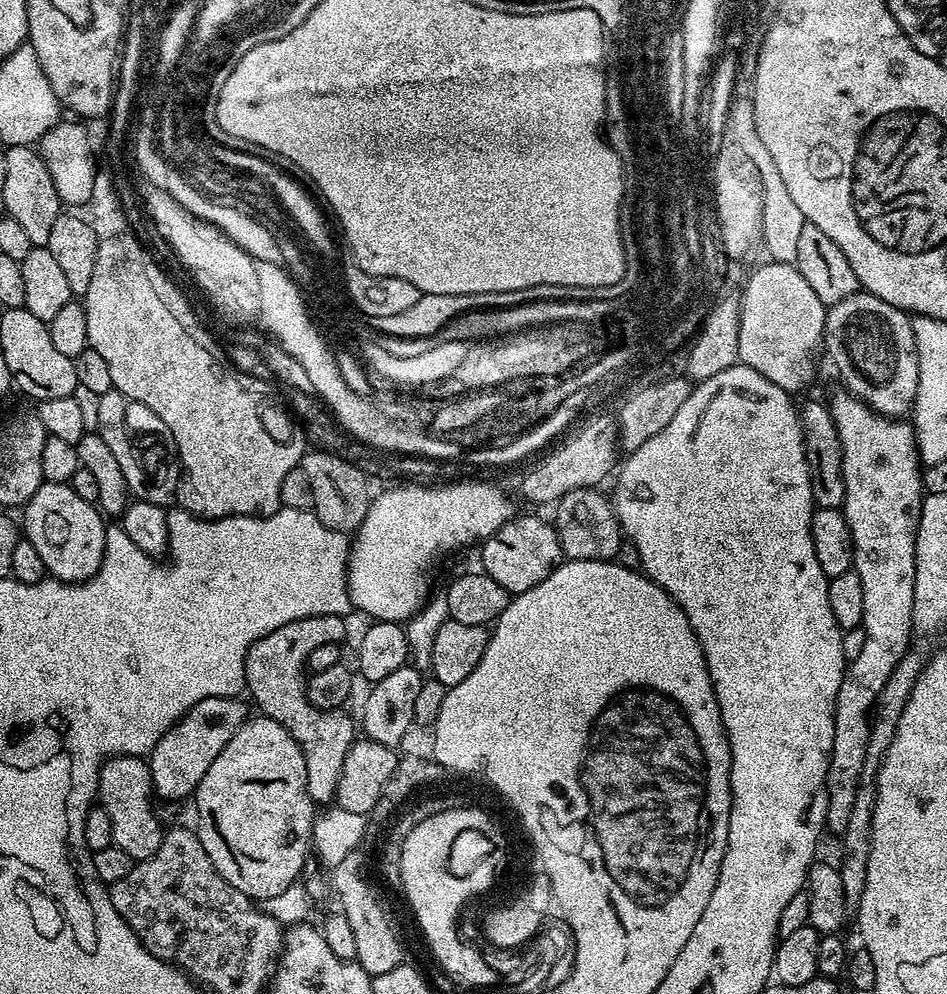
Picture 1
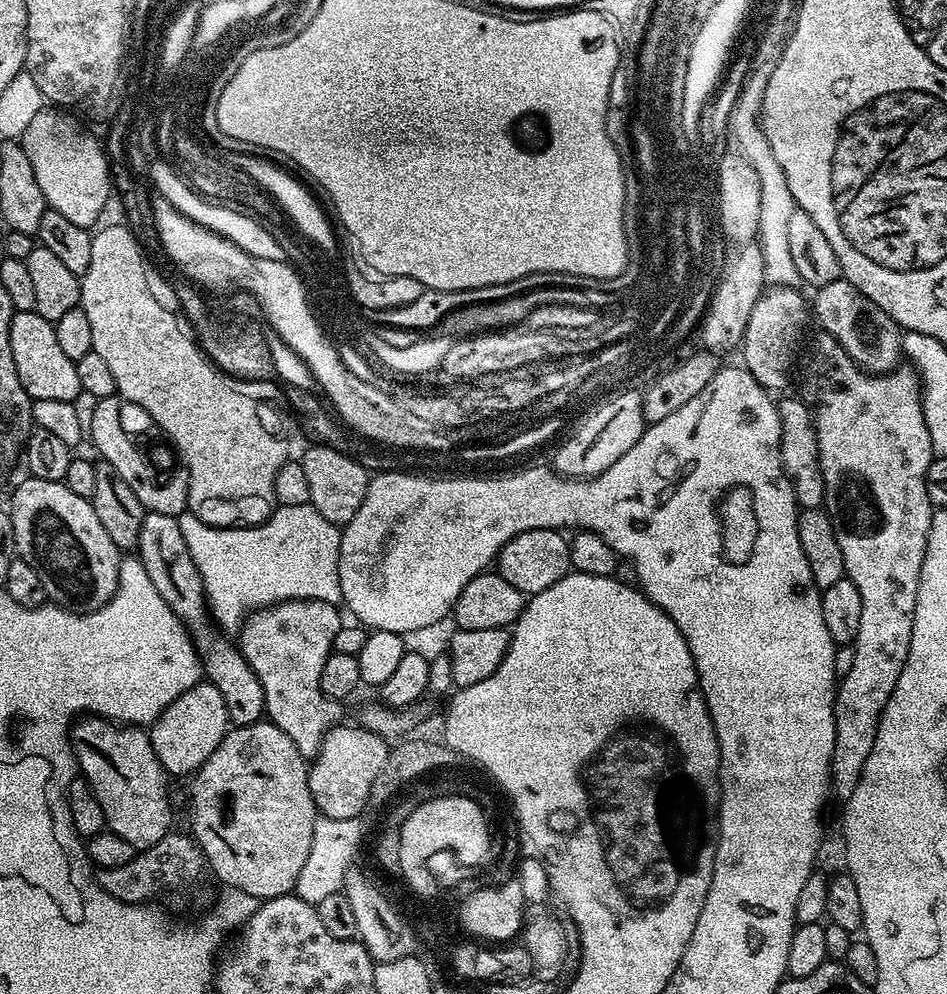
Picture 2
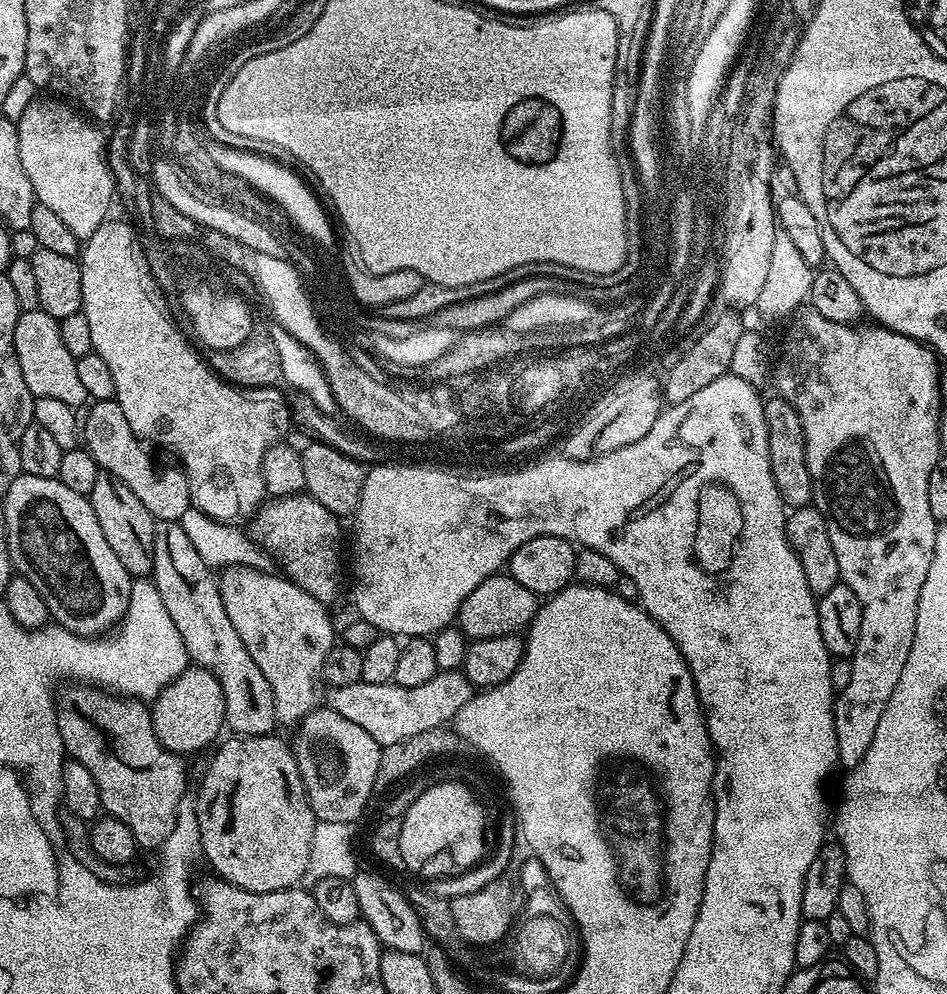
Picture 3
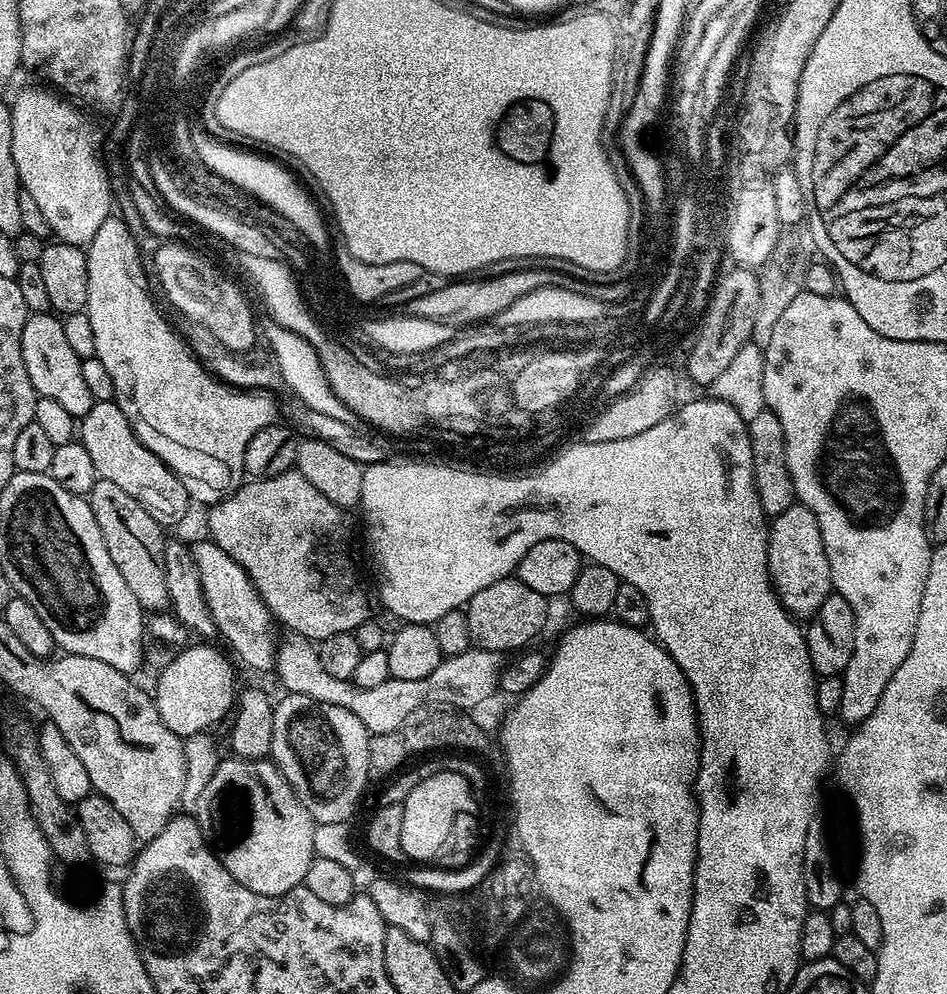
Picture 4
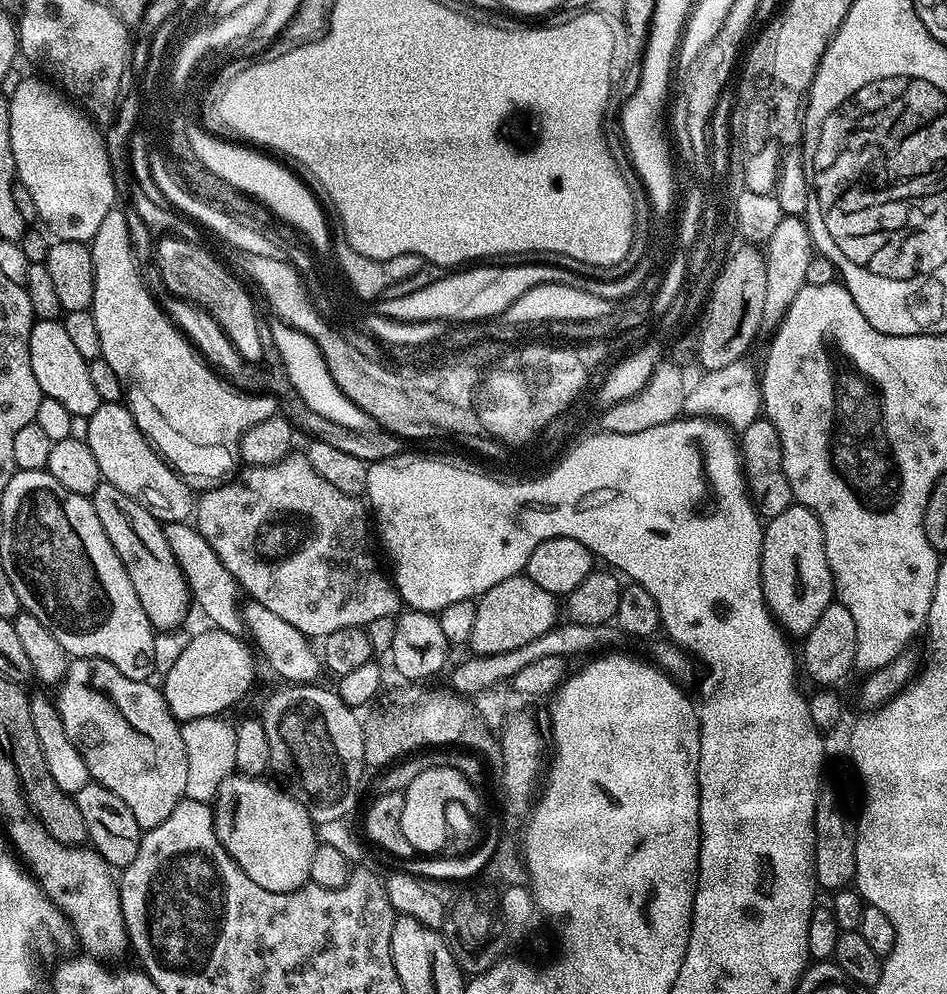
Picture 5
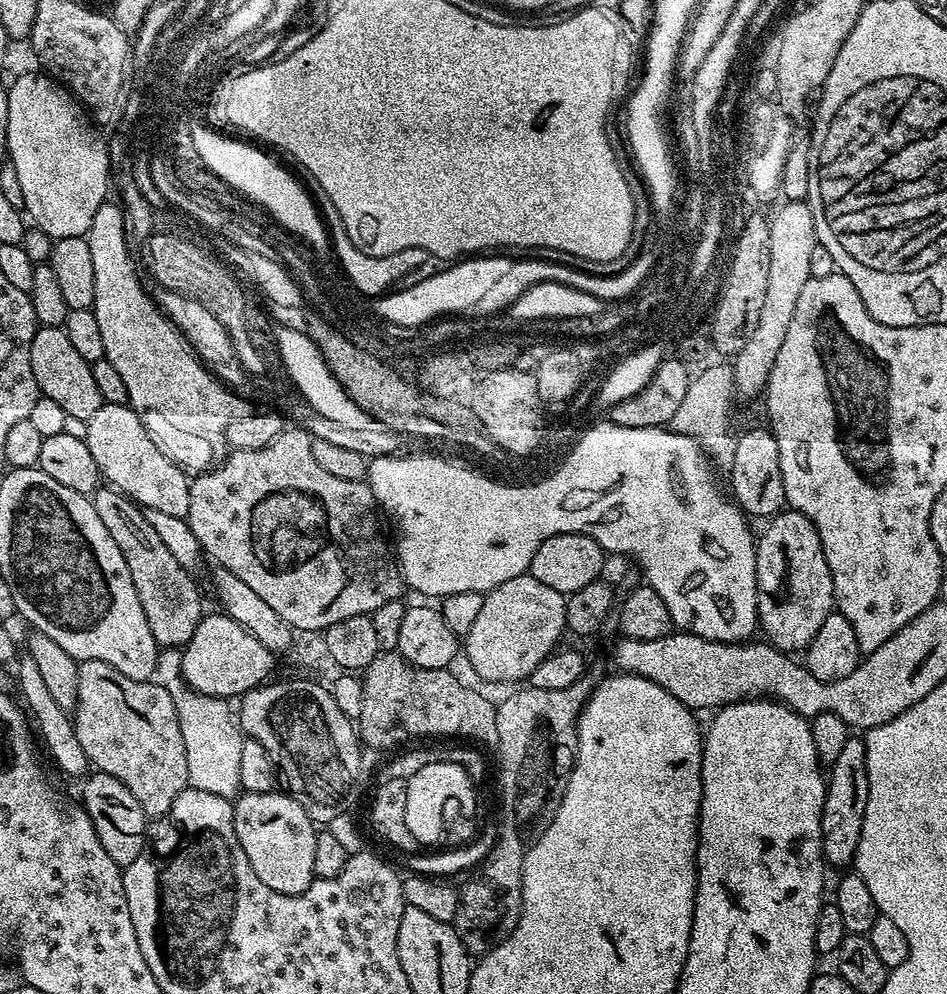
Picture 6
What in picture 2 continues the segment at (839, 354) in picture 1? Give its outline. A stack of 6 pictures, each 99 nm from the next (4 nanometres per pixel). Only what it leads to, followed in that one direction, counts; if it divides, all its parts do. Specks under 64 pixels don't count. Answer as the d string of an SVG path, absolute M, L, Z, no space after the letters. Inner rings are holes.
M843 278L830 282L826 286L815 289L816 297L810 300L810 312L820 323L819 327L823 331L829 332L831 336L846 350L846 354L850 354L850 358L865 372L873 374L883 374L892 371L902 360L902 329L899 324L894 322L894 318L890 318L890 314L886 314L886 310L882 310L874 302L870 302L870 298L866 298L866 294L862 294L852 285L849 280Z

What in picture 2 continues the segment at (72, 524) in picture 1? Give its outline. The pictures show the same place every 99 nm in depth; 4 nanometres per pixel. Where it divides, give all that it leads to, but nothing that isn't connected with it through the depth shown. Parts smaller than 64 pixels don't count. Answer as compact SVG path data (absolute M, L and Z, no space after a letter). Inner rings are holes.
M24 478L16 488L10 503L12 521L14 522L14 542L19 559L30 562L42 578L44 595L53 604L81 614L97 612L106 602L112 600L120 581L121 549L106 534L106 526L98 522L91 500L78 498L74 490L62 482L46 482L35 478Z

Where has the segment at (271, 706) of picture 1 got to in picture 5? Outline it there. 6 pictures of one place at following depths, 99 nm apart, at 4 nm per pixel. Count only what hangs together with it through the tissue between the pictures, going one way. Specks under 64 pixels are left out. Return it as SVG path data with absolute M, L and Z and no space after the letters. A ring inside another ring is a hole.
M181 522L178 524L164 524L166 542L170 542L170 550L176 555L176 561L188 584L191 599L204 611L204 616L211 627L220 628L231 636L243 637L246 632L244 613L240 596L242 589L236 583L235 577L230 570L222 564L222 558L214 554L210 542L202 538L191 523Z

